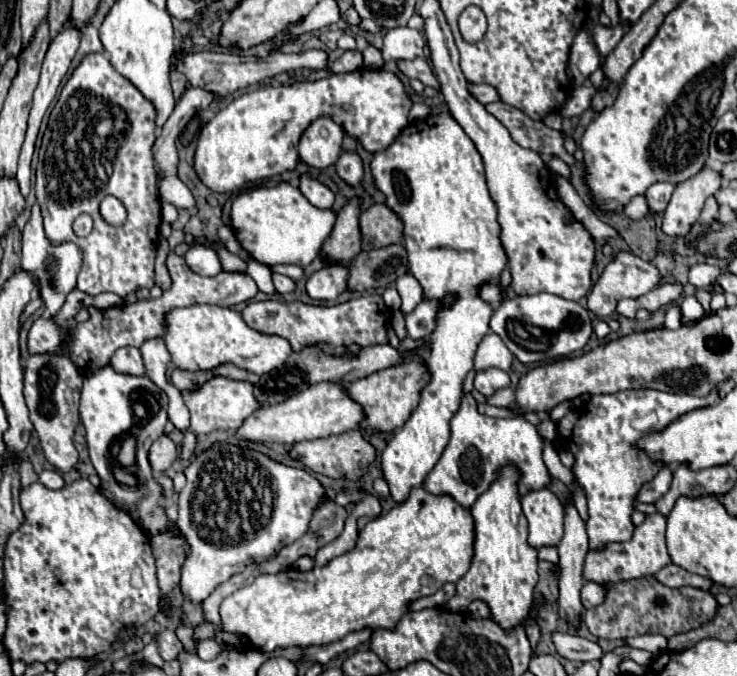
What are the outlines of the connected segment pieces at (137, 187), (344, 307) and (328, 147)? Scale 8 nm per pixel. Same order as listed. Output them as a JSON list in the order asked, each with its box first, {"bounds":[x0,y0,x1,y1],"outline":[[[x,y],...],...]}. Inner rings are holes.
[{"bounds":[36,53,162,297],"outline":[[[90,53],[80,61],[62,87],[58,103],[50,113],[36,167],[36,199],[42,207],[44,233],[48,241],[52,241],[52,245],[72,241],[80,247],[84,259],[78,273],[78,289],[88,295],[110,291],[126,297],[138,287],[150,289],[154,285],[154,257],[160,239],[158,227],[162,223],[160,197],[156,191],[156,169],[152,159],[152,145],[156,139],[154,119],[154,105],[110,65],[104,53]],[[104,195],[114,195],[126,205],[128,219],[122,227],[112,227],[100,217],[98,203],[104,199]],[[80,213],[88,213],[94,219],[94,229],[84,239],[76,237],[72,231],[72,223]]]},{"bounds":[242,295,388,353],"outline":[[[364,295],[358,299],[350,299],[340,305],[322,307],[322,305],[306,305],[300,301],[292,303],[280,303],[274,299],[266,301],[250,301],[246,309],[242,311],[242,319],[256,331],[264,335],[278,335],[288,339],[292,345],[292,351],[298,353],[304,347],[314,347],[318,343],[326,343],[330,347],[338,345],[376,345],[376,343],[388,343],[386,337],[386,321],[388,321],[388,309],[380,295]]]},{"bounds":[300,117,342,169],"outline":[[[330,117],[314,119],[300,137],[300,159],[318,169],[334,165],[342,153],[342,137],[342,127],[336,125]]]}]

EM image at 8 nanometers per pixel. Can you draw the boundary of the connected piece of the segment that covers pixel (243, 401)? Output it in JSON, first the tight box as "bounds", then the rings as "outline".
{"bounds":[184,377,260,433],"outline":[[[212,377],[196,389],[196,393],[184,393],[184,403],[190,409],[190,429],[194,433],[212,433],[216,429],[238,429],[244,419],[248,419],[256,409],[260,409],[260,401],[252,393],[252,383],[248,381],[234,381],[228,377]]]}

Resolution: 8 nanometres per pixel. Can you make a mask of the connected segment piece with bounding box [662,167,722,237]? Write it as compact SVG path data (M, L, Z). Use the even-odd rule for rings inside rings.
M704 167L696 177L680 183L662 215L662 231L670 237L686 237L698 221L704 201L720 189L720 173Z

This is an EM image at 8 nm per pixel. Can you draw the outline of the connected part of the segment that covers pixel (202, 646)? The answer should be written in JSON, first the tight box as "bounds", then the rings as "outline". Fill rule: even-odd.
{"bounds":[197,640,217,659],"outline":[[[203,640],[197,644],[197,655],[203,656],[203,658],[210,659],[217,656],[214,652],[214,645],[217,645],[215,640]]]}

